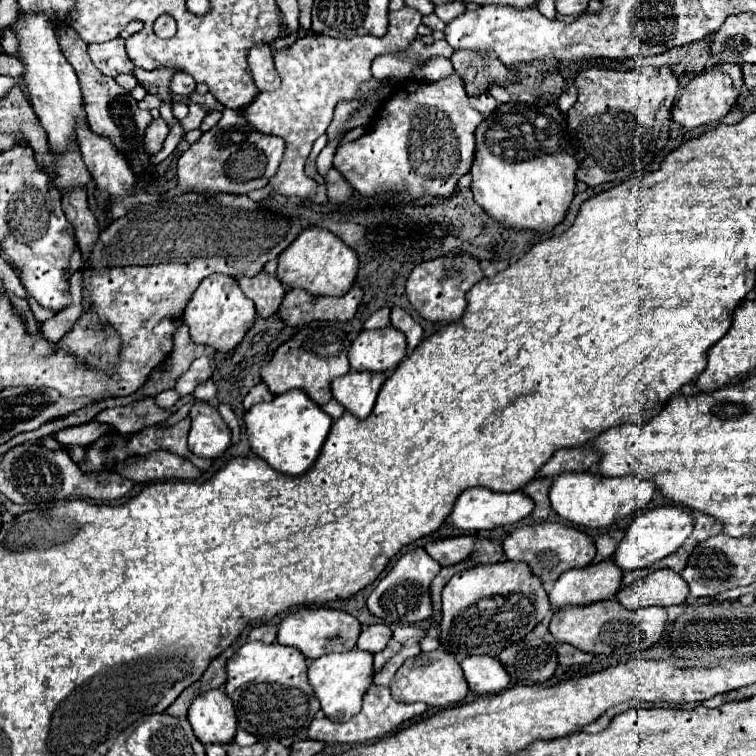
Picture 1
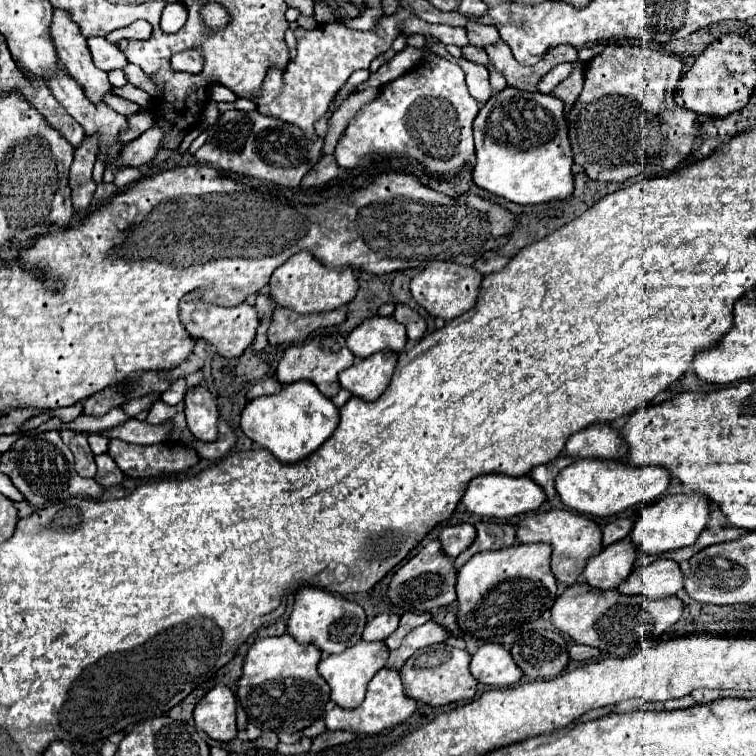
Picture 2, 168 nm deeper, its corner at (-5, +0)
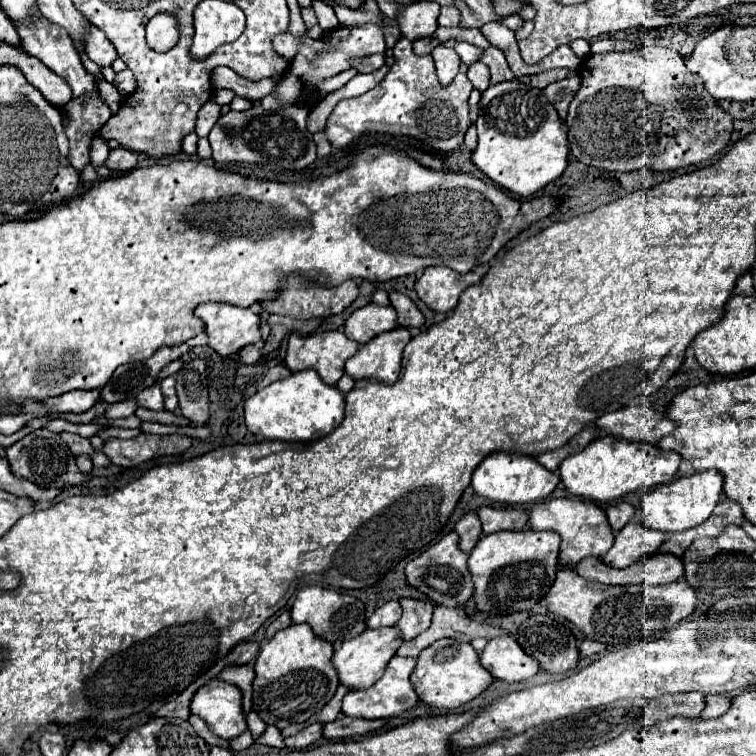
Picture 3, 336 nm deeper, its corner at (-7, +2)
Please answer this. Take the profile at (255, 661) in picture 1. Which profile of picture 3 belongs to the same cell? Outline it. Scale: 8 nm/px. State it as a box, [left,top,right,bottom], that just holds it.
[252,625,338,729]

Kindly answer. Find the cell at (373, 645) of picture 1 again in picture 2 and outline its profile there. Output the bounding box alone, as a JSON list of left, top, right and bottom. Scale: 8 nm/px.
[362,613,400,641]

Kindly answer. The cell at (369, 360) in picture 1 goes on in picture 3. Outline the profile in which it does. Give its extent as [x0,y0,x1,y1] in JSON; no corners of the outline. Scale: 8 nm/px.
[344,303,396,345]

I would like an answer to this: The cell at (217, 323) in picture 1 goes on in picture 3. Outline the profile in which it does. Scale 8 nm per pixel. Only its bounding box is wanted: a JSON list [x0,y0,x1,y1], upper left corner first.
[194,303,260,355]

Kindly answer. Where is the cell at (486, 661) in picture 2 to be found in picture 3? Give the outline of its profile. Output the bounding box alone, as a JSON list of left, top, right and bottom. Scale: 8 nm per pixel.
[480,635,540,683]

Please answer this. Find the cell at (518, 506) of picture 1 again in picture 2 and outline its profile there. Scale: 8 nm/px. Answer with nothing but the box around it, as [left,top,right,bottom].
[462,475,546,519]

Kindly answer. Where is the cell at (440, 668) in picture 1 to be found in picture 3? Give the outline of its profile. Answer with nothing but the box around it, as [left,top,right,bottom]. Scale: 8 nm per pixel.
[412,639,494,709]

